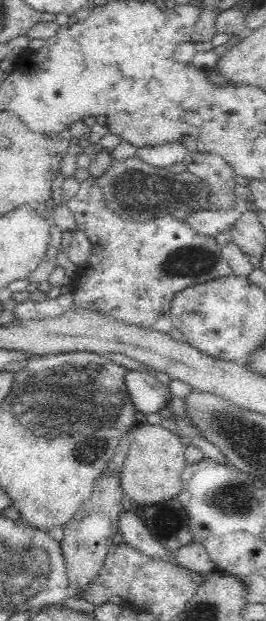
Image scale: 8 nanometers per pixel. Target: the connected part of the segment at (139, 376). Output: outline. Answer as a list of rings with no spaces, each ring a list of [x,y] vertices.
[[[129,369],[125,373],[124,379],[132,403],[141,416],[167,407],[170,397],[174,397],[168,389],[167,383],[158,381],[149,372]]]

